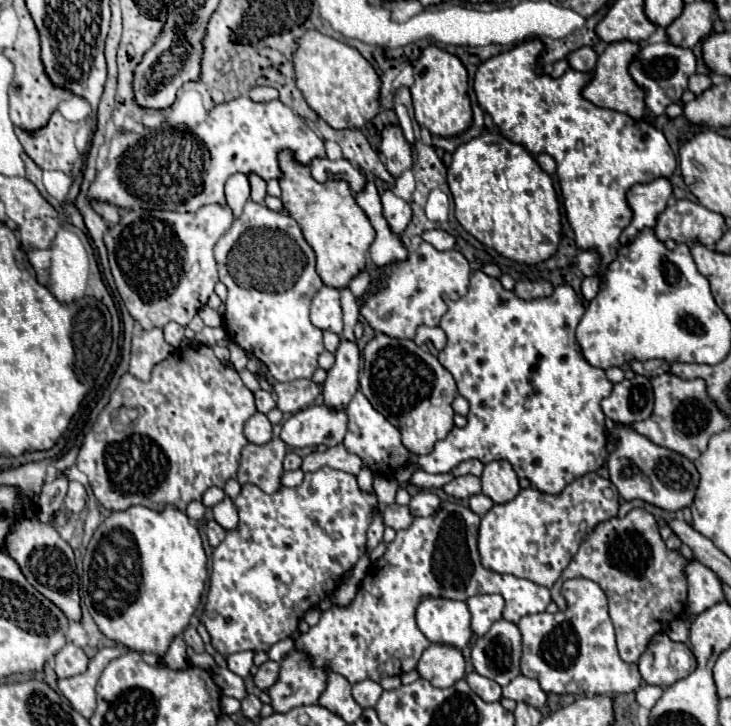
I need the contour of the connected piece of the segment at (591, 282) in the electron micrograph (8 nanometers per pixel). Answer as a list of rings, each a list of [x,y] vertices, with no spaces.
[[[592,275],[592,277],[586,277],[582,281],[582,295],[586,301],[592,301],[596,295],[598,295],[598,277]]]

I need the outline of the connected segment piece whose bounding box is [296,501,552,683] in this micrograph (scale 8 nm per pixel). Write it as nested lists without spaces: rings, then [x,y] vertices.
[[[446,501],[438,509],[438,513],[430,517],[416,517],[408,529],[396,531],[396,539],[388,543],[382,559],[368,567],[366,577],[356,593],[356,599],[348,607],[334,605],[332,609],[324,611],[318,625],[310,627],[308,633],[298,635],[296,649],[306,649],[312,655],[314,665],[328,665],[334,673],[344,675],[350,683],[358,683],[364,679],[380,681],[384,675],[402,675],[412,671],[418,663],[418,657],[430,647],[430,641],[420,635],[420,629],[414,619],[416,605],[424,595],[466,601],[466,597],[478,593],[498,593],[506,601],[504,619],[512,623],[518,623],[524,615],[546,611],[546,607],[552,603],[550,589],[540,587],[528,579],[494,573],[492,569],[486,569],[482,565],[478,557],[478,521],[480,515],[476,515],[470,507]]]

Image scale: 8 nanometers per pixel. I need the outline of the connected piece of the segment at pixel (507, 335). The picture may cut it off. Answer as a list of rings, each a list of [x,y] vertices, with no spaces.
[[[476,271],[470,277],[468,293],[460,301],[452,301],[440,321],[448,343],[438,355],[440,363],[452,373],[458,393],[470,403],[468,423],[462,429],[454,427],[446,439],[434,445],[432,453],[418,457],[416,463],[426,473],[448,473],[468,459],[482,463],[506,459],[518,477],[530,479],[530,485],[544,493],[560,493],[574,479],[598,471],[608,457],[606,415],[600,401],[612,393],[612,383],[578,349],[574,329],[582,321],[582,313],[584,301],[570,285],[558,285],[550,297],[524,301],[514,291],[504,289],[496,277]]]

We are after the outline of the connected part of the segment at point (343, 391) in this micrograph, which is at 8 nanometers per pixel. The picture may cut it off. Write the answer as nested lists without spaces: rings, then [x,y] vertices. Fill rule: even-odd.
[[[342,339],[336,349],[336,363],[328,371],[322,387],[324,403],[328,407],[346,407],[358,389],[358,369],[360,369],[360,349],[354,341]]]

